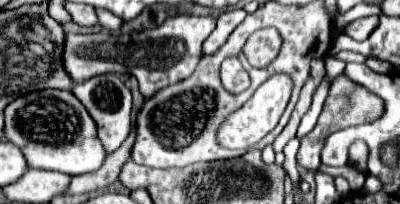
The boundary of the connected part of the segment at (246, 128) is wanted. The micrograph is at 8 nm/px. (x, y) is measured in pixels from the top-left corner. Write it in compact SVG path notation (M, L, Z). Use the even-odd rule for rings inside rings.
M283 73L272 75L254 91L254 95L238 111L228 115L226 123L222 123L218 131L218 141L228 149L248 149L256 145L262 137L266 137L278 125L290 99L293 86L293 81L288 75Z

